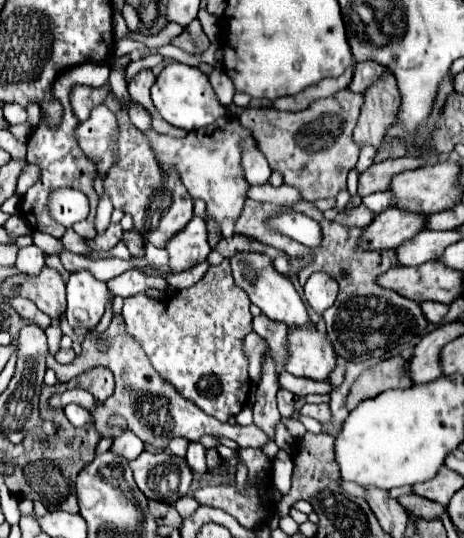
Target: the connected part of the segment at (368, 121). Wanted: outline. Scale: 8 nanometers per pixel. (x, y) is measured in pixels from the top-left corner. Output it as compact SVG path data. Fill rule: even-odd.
M386 73L382 81L376 81L370 89L364 91L364 105L354 129L354 143L358 147L372 145L374 149L380 147L386 129L396 121L400 107L400 93L396 79L392 73Z

